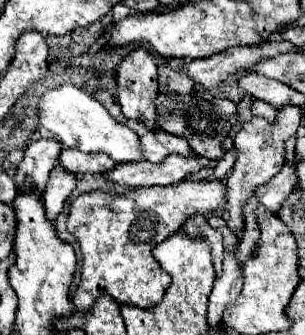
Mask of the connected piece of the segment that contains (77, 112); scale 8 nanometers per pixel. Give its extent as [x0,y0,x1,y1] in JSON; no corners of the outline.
[37,83,143,163]

